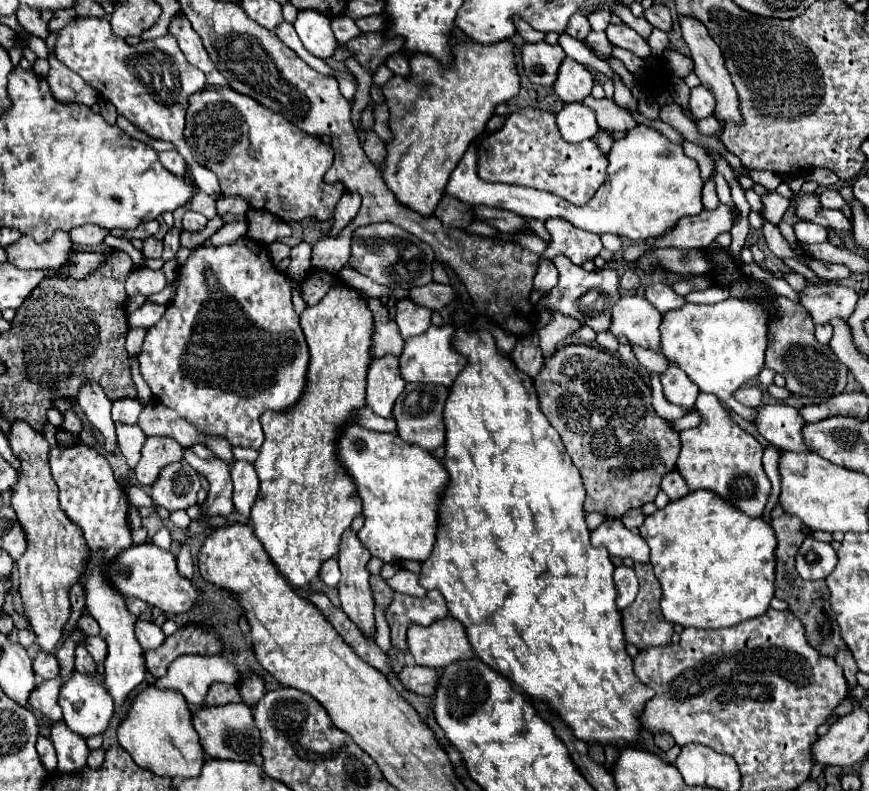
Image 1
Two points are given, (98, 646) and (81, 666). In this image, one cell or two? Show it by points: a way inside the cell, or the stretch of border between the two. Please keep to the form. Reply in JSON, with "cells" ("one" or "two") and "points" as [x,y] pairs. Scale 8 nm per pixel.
{"cells":"two","points":[[87,636],[86,648],[87,651],[90,653],[90,656],[93,657],[93,659],[96,661],[96,664]]}

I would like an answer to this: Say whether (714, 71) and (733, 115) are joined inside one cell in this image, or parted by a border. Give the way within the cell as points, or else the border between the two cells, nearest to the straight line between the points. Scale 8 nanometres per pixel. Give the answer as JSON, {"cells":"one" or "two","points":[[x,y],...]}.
{"cells":"one","points":[[727,92]]}

